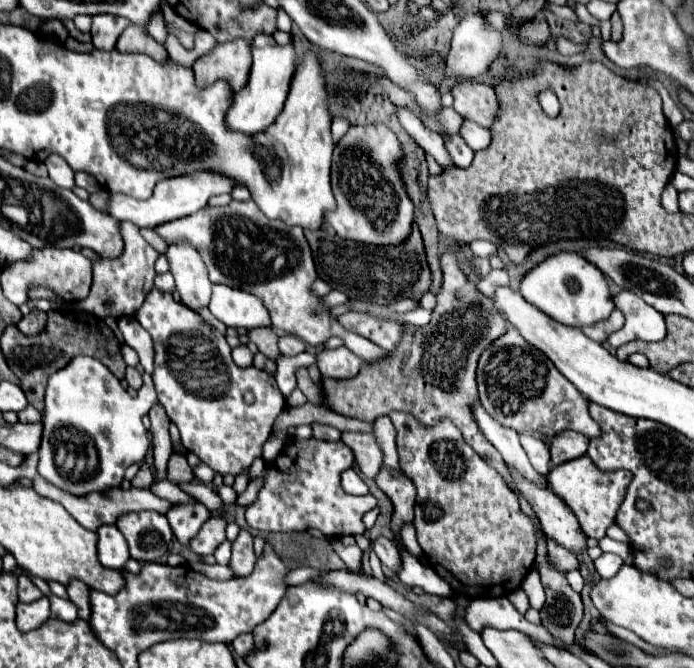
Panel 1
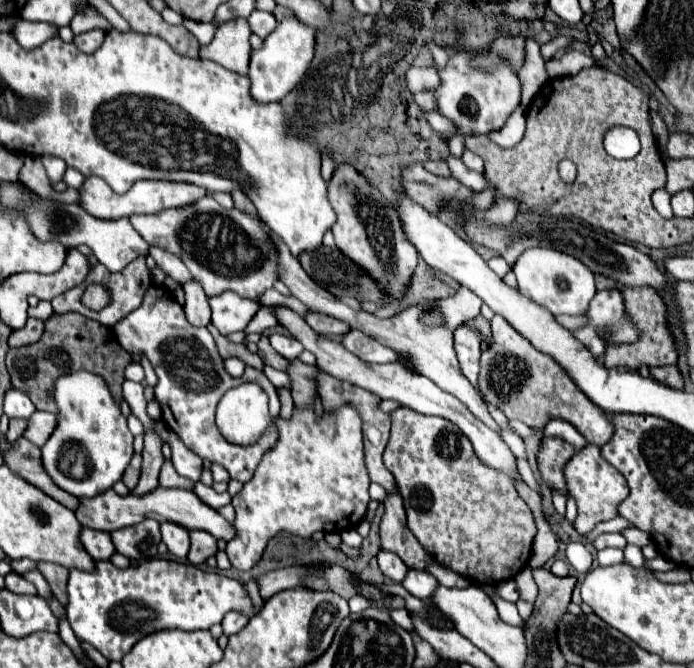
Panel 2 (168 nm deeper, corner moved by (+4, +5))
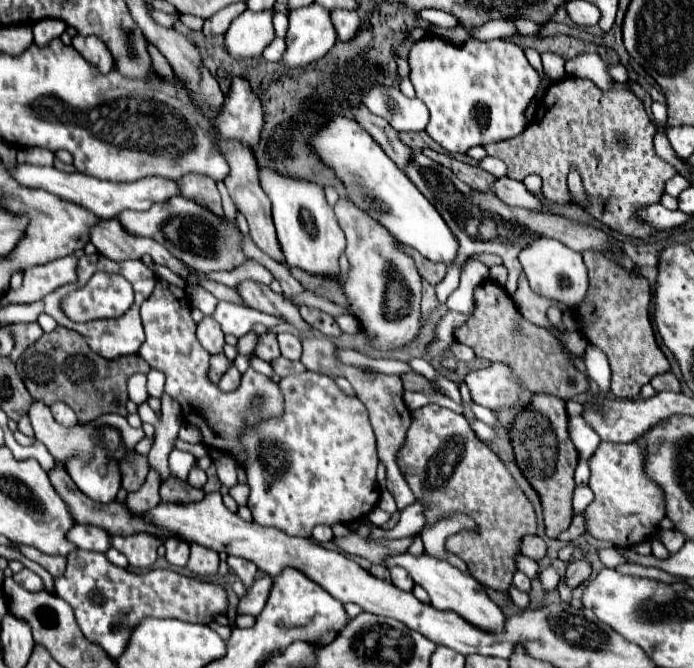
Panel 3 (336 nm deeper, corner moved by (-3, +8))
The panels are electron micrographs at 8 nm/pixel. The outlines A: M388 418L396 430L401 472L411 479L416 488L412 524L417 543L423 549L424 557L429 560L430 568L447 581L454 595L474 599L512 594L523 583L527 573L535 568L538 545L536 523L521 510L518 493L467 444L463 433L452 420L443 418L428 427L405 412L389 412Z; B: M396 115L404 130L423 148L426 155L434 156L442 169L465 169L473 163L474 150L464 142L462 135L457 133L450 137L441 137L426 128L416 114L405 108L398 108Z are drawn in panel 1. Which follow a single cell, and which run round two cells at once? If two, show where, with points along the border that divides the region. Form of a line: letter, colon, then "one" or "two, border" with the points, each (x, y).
A: one
B: two, border (445, 138), (443, 140), (444, 146), (455, 166)

